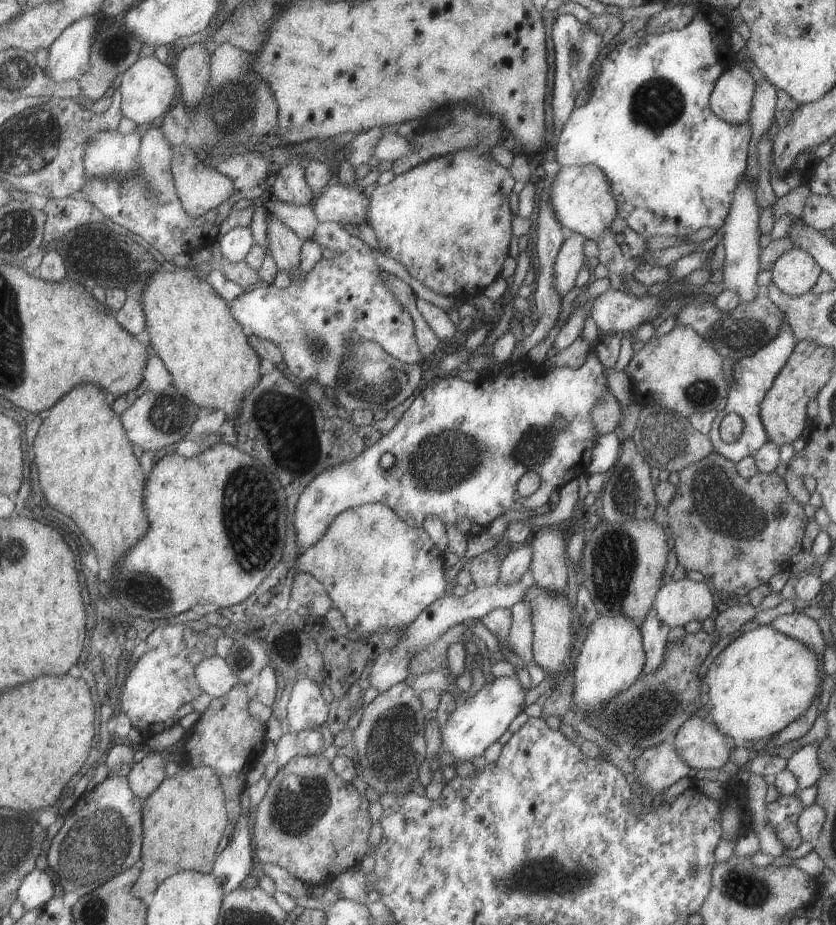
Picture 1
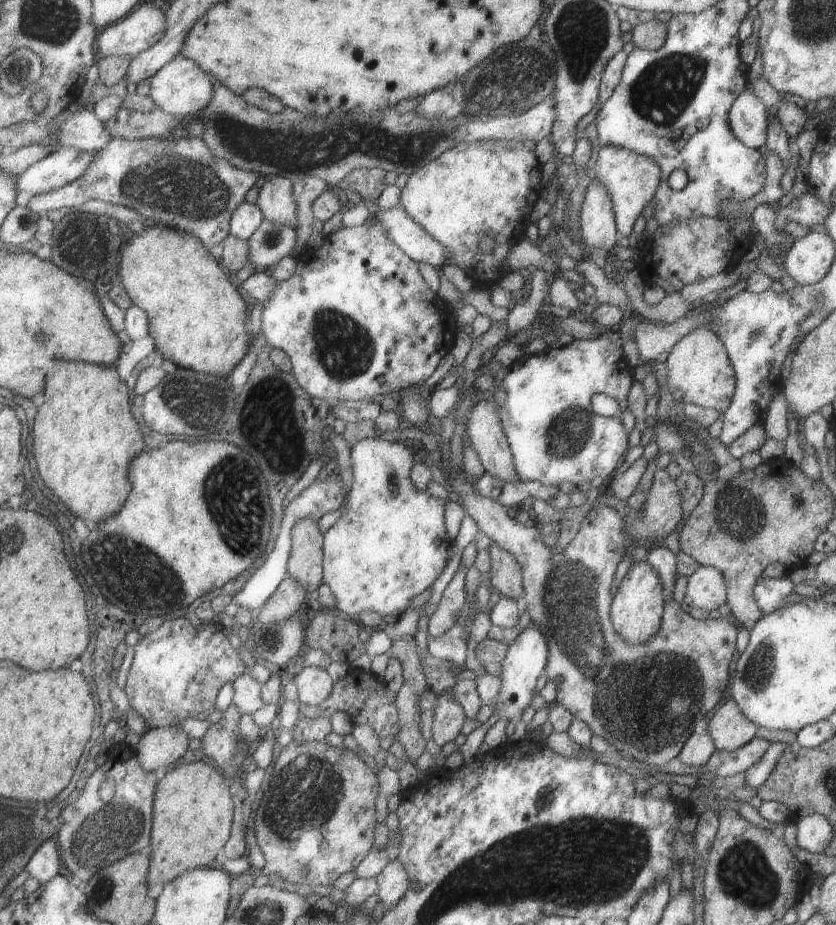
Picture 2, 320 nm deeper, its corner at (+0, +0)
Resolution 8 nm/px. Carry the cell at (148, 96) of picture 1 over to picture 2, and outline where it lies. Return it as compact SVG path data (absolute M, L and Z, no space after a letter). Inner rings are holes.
M177 55L153 75L148 95L159 109L172 115L184 117L197 114L209 104L213 87L214 82L208 73L203 72L191 59Z

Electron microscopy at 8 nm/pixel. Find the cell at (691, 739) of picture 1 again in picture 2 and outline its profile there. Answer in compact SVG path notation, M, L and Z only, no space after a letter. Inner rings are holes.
M729 697L717 707L705 731L713 739L717 750L732 751L747 744L758 726L742 715L737 704Z

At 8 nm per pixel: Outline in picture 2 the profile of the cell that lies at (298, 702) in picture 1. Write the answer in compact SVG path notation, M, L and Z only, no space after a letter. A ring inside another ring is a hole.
M304 666L297 674L290 676L295 683L297 689L298 701L301 705L307 708L313 708L318 705L322 700L326 699L326 696L331 692L333 678L330 674L321 667L317 666Z

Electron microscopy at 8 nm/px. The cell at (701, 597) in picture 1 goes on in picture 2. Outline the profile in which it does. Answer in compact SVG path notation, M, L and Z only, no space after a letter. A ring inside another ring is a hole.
M699 565L687 577L683 602L689 608L710 611L723 609L726 602L727 587L721 572L709 565Z

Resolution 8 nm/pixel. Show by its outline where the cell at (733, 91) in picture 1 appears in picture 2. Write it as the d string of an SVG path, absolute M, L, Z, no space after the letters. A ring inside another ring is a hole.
M745 89L729 107L729 128L741 144L759 149L766 144L767 117L767 108L760 99Z

